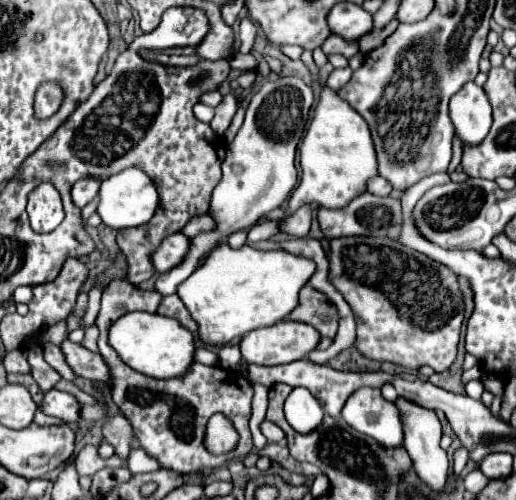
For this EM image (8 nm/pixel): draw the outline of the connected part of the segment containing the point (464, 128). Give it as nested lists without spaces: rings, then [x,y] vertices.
[[[466,83],[450,99],[450,119],[454,135],[464,147],[480,145],[492,125],[492,107],[484,89],[474,83]]]

